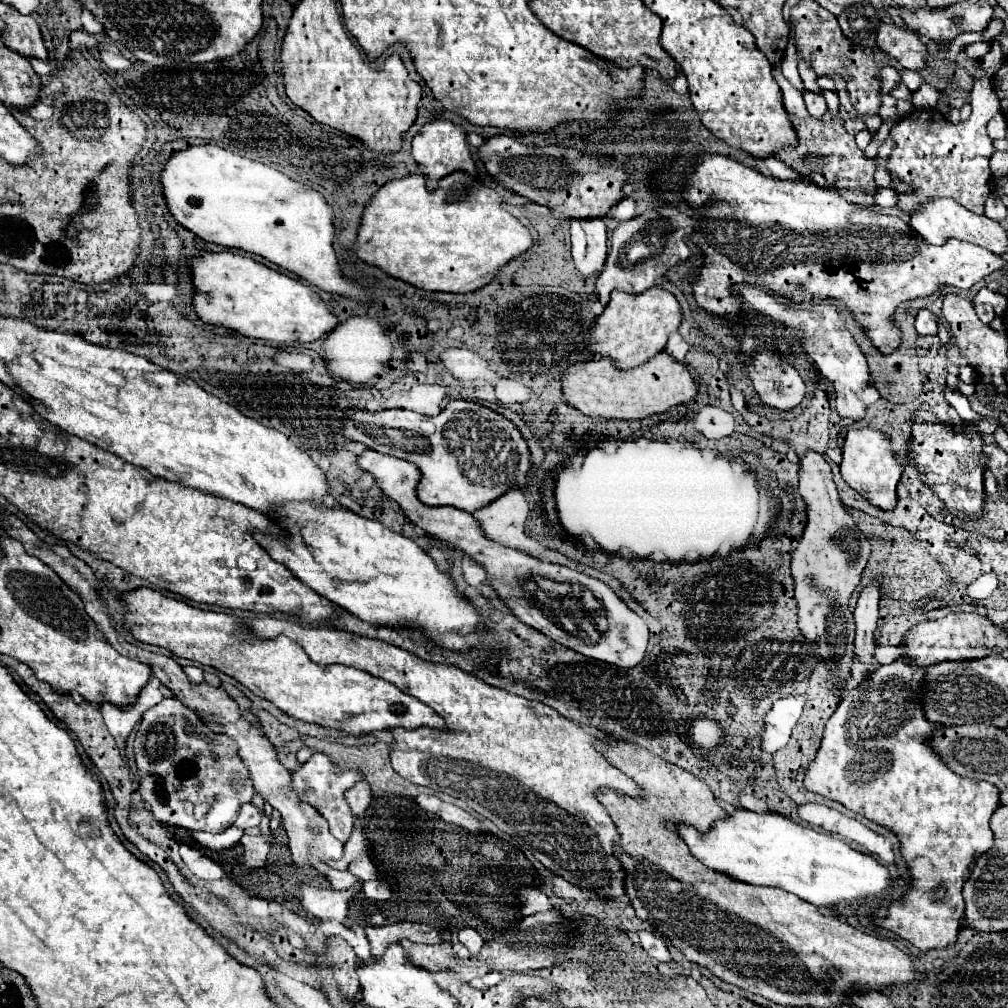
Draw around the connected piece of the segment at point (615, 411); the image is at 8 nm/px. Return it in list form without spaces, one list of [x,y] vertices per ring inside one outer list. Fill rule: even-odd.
[[[659,352],[653,360],[631,370],[617,370],[617,366],[613,366],[607,358],[591,358],[587,362],[573,364],[561,372],[561,392],[563,400],[585,416],[639,420],[689,402],[697,394],[697,386],[685,364],[673,360],[665,352]]]

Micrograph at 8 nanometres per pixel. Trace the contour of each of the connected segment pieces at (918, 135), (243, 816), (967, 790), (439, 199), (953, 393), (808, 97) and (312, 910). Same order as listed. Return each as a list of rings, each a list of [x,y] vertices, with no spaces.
[[[993,42],[991,52],[979,62],[983,76],[975,80],[975,88],[971,90],[971,106],[973,114],[969,120],[951,124],[939,110],[917,110],[917,114],[911,114],[911,118],[903,118],[899,124],[893,126],[891,136],[895,138],[897,146],[887,160],[887,170],[897,172],[901,182],[907,182],[913,186],[913,191],[900,194],[897,200],[897,208],[911,216],[913,210],[919,210],[923,202],[949,196],[967,210],[975,214],[985,212],[985,200],[991,194],[991,168],[989,160],[993,156],[991,138],[987,134],[987,122],[999,112],[999,98],[993,90],[993,76],[1001,68],[1005,60],[1005,54],[997,42]]]
[[[247,802],[247,804],[241,806],[241,812],[237,816],[235,826],[243,828],[243,830],[247,830],[251,826],[259,826],[261,824],[261,816],[263,816],[263,812],[253,802]]]
[[[899,658],[889,666],[879,666],[865,682],[855,690],[849,690],[825,726],[821,748],[809,764],[803,784],[809,792],[843,804],[847,810],[885,826],[899,838],[901,856],[911,872],[911,888],[899,902],[893,902],[889,908],[879,908],[873,914],[873,922],[879,928],[915,942],[915,946],[925,952],[943,950],[955,944],[965,918],[961,890],[971,874],[969,868],[993,846],[989,818],[999,804],[995,786],[953,774],[941,758],[933,754],[929,734],[935,730],[935,724],[925,718],[919,698],[923,672],[925,668],[911,666],[911,660]]]
[[[453,172],[433,192],[427,190],[425,176],[411,174],[381,186],[365,206],[355,254],[415,288],[467,294],[489,284],[501,266],[531,244],[531,232],[501,208],[501,196],[469,174]]]
[[[945,386],[945,400],[949,402],[949,406],[953,406],[957,410],[957,414],[965,420],[965,422],[971,422],[971,420],[977,420],[979,416],[971,410],[967,398],[959,392],[959,390],[951,390],[949,386]]]
[[[805,92],[805,104],[807,104],[807,110],[813,118],[823,118],[823,114],[827,112],[827,104],[825,104],[825,98],[819,96],[819,94],[811,94],[811,92]]]
[[[303,880],[301,886],[301,906],[307,910],[309,916],[315,916],[319,920],[337,920],[343,922],[347,916],[347,906],[349,900],[361,890],[361,886],[355,886],[345,892],[329,890],[329,888],[319,888]]]

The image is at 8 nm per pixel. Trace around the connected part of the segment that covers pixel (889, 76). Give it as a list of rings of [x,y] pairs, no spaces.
[[[883,66],[883,68],[881,68],[881,84],[883,84],[885,94],[889,94],[891,90],[895,90],[895,88],[901,84],[899,72],[897,72],[893,66]]]

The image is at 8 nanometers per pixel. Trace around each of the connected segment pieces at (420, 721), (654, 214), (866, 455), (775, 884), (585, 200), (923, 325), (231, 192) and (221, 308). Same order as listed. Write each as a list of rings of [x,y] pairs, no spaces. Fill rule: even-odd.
[[[145,586],[121,594],[121,602],[125,606],[125,630],[131,632],[135,640],[165,648],[179,658],[187,658],[203,666],[213,666],[223,674],[233,676],[255,696],[273,702],[291,718],[315,722],[319,726],[357,736],[395,726],[407,730],[419,726],[439,730],[445,726],[445,722],[437,718],[429,706],[407,698],[385,680],[369,676],[357,668],[313,664],[305,650],[287,636],[279,636],[277,640],[257,640],[253,636],[251,640],[237,638],[233,632],[241,628],[241,620],[235,616],[195,608],[183,600],[169,598],[163,592]]]
[[[653,208],[647,210],[643,216],[623,222],[611,236],[611,254],[607,256],[605,270],[595,282],[595,294],[597,300],[607,306],[611,290],[623,290],[627,294],[641,294],[643,290],[651,288],[655,278],[663,276],[667,268],[675,266],[681,260],[687,260],[691,256],[691,250],[687,246],[687,238],[693,232],[693,220],[687,218],[677,208]]]
[[[873,428],[847,432],[845,448],[843,448],[843,462],[841,462],[841,476],[853,490],[857,490],[875,508],[881,508],[881,510],[895,508],[897,504],[895,490],[899,484],[901,472],[903,472],[903,466],[897,464],[893,450],[891,450],[891,440],[885,434]]]
[[[737,808],[733,814],[727,814],[721,820],[713,822],[713,828],[705,834],[695,830],[691,824],[675,824],[675,822],[665,822],[665,828],[679,834],[689,850],[693,852],[695,858],[699,858],[707,868],[729,874],[729,878],[735,878],[739,882],[749,882],[753,886],[771,886],[771,888],[783,888],[801,900],[817,906],[817,908],[833,908],[839,902],[855,902],[861,898],[869,898],[875,894],[881,894],[883,890],[889,888],[889,870],[879,864],[875,858],[869,854],[863,854],[859,850],[853,850],[849,844],[843,840],[831,838],[829,834],[815,832],[811,828],[805,828],[801,824],[795,824],[793,820],[775,814],[775,812],[751,812]]]
[[[507,136],[485,140],[477,156],[493,182],[535,204],[557,210],[567,218],[595,218],[607,214],[623,198],[623,186],[631,176],[629,170],[619,166],[601,168],[595,158],[577,154],[577,150],[567,146],[549,146],[541,148],[539,154],[521,154],[521,142]]]
[[[927,308],[919,310],[919,314],[915,318],[915,328],[917,328],[919,336],[933,336],[933,334],[937,334],[937,316],[931,310],[927,310]]]
[[[213,144],[173,152],[159,180],[169,212],[183,228],[205,242],[263,256],[325,292],[355,300],[369,298],[365,288],[341,276],[333,250],[333,210],[313,188],[291,180],[271,166]]]
[[[203,252],[189,258],[189,268],[193,274],[191,304],[195,314],[207,324],[223,326],[249,338],[277,342],[279,346],[287,342],[307,344],[325,338],[337,326],[337,318],[309,286],[255,262],[249,256]]]

